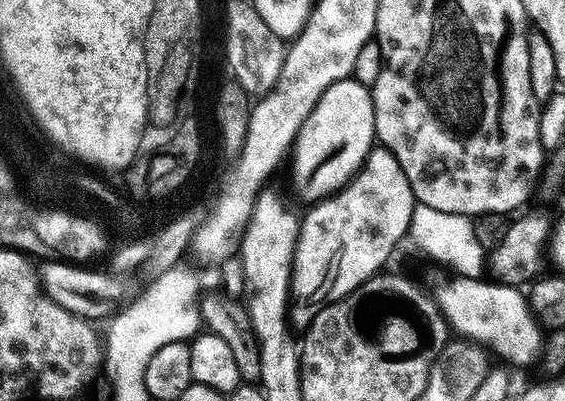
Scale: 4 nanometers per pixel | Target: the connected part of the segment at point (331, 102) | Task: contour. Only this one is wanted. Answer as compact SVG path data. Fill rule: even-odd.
M347 77L331 84L331 88L323 92L311 116L307 116L301 125L293 150L294 157L297 156L297 182L306 203L328 198L361 169L369 151L374 149L376 132L370 87Z

